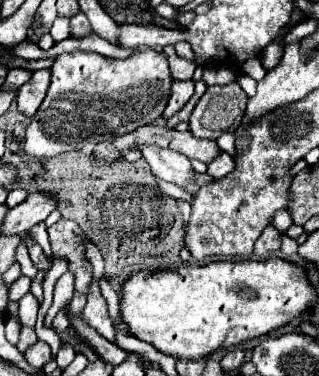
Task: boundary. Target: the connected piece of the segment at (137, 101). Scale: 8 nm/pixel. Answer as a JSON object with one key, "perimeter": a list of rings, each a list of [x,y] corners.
{"perimeter":[[[137,47],[139,53],[131,55],[129,59],[111,59],[103,57],[99,53],[63,53],[53,63],[53,79],[49,85],[49,91],[35,113],[33,121],[27,127],[25,133],[25,145],[23,151],[37,159],[55,157],[59,153],[67,151],[79,151],[85,143],[101,143],[111,141],[125,133],[133,133],[141,125],[149,125],[153,119],[163,115],[163,109],[167,105],[167,97],[171,91],[171,73],[167,65],[167,57],[163,53],[157,53],[151,47]]]}

